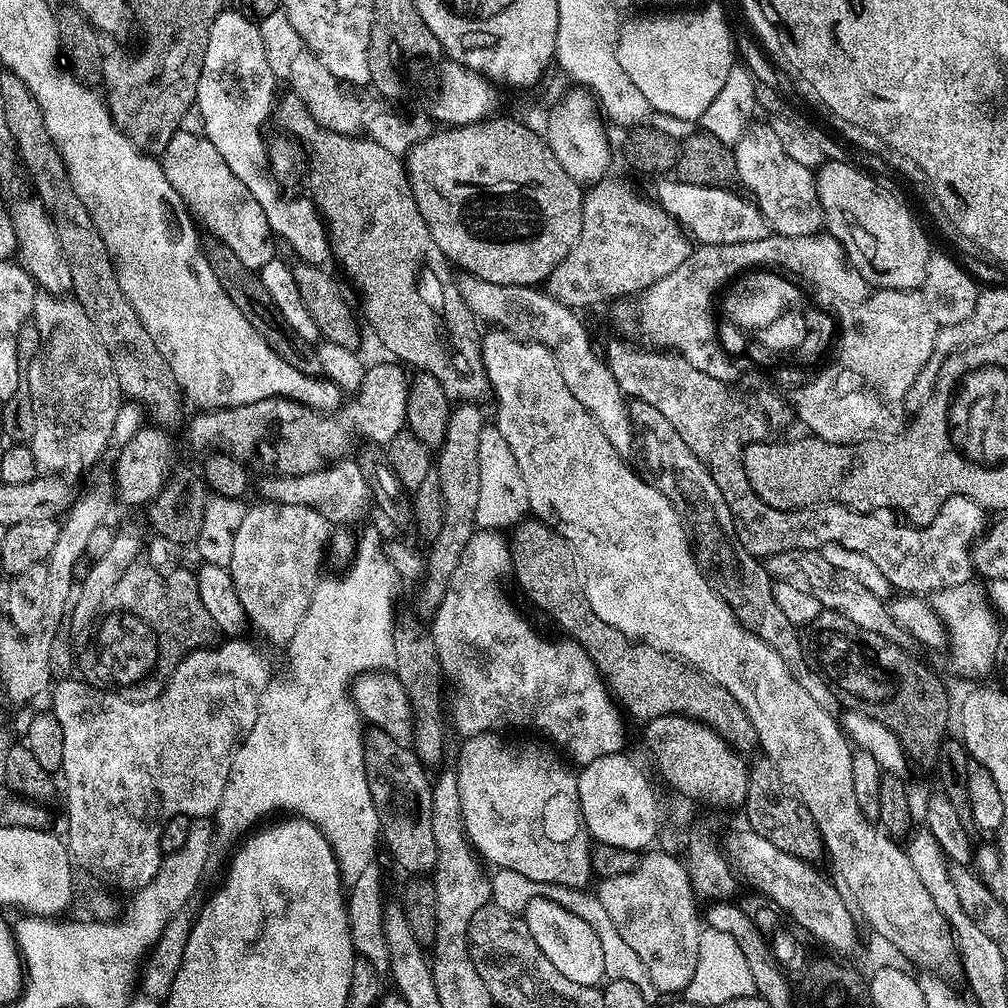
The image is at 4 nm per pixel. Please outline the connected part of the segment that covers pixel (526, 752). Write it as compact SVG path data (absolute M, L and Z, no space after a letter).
M495 731L482 732L479 736L470 736L463 741L464 745L460 748L460 766L456 770L456 776L454 776L454 782L458 786L458 795L460 795L460 805L462 806L462 814L464 815L464 830L468 834L468 839L475 851L480 853L486 860L487 858L493 863L496 868L509 868L510 870L518 870L518 874L526 874L526 878L536 881L537 885L544 886L544 884L552 884L555 880L560 880L564 876L564 872L560 867L568 860L568 851L572 848L572 843L579 838L580 832L582 836L582 817L580 814L580 781L578 779L577 773L574 771L571 772L554 753L551 752L548 748L543 748L540 744L535 744L534 741L528 740L525 744L515 744L512 740L507 740L506 737L500 736L504 734L497 734Z

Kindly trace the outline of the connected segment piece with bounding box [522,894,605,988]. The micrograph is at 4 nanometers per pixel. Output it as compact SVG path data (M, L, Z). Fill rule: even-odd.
M537 894L526 906L522 919L534 942L538 942L542 954L546 954L546 958L558 966L558 974L587 988L599 985L605 979L602 944L598 934L581 917L576 917L570 908L565 908L559 899L547 900L544 894Z

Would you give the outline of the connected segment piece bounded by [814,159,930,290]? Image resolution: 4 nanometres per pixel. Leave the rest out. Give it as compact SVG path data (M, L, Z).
M828 160L815 169L816 201L820 204L820 211L836 224L844 227L846 235L852 239L856 252L864 265L859 265L861 280L877 289L897 288L898 290L916 290L923 285L926 278L926 262L930 255L928 240L920 229L918 221L912 217L912 212L892 192L887 192L872 176L867 176L860 168L847 164L844 160Z

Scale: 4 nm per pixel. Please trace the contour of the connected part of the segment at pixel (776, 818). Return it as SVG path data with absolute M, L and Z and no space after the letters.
M753 763L748 773L747 827L766 838L766 842L774 842L778 850L788 852L789 855L799 857L803 861L816 862L820 855L825 855L826 847L810 810L806 810L803 802L797 800L786 787L775 763L763 763Z

